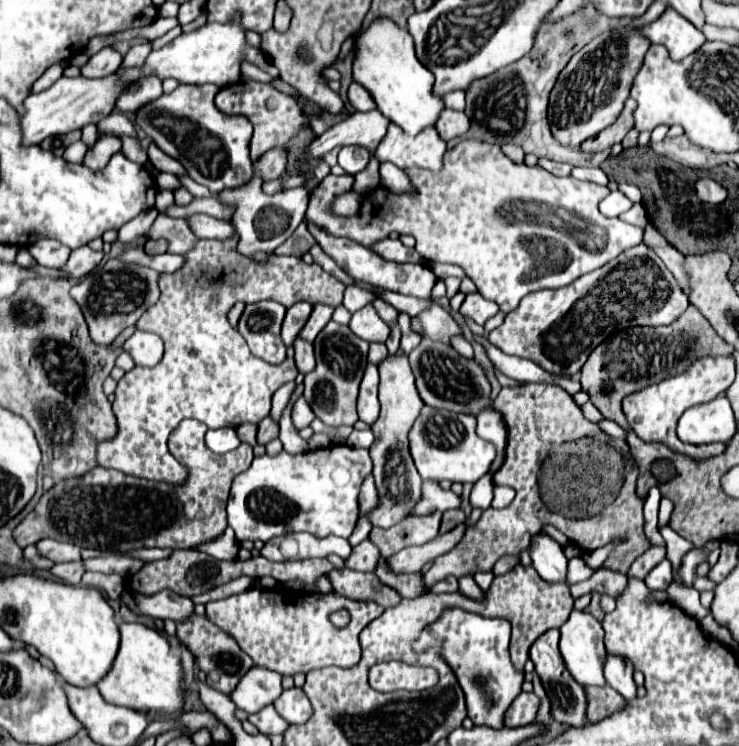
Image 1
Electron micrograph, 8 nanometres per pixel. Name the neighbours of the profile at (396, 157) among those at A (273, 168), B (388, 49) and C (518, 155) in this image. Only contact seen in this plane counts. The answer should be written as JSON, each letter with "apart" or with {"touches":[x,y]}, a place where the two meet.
{"A":"apart","B":{"touches":[404,131]},"C":"apart"}

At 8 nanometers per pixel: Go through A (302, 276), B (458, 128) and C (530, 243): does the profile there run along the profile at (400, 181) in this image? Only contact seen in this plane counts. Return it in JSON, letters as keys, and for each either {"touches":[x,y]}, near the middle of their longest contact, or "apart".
{"A":"apart","B":"apart","C":{"touches":[397,192]}}

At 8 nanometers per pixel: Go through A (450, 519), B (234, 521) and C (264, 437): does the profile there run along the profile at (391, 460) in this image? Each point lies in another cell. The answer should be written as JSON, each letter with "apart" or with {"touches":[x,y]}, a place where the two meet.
{"A":"apart","B":{"touches":[370,461]},"C":"apart"}

